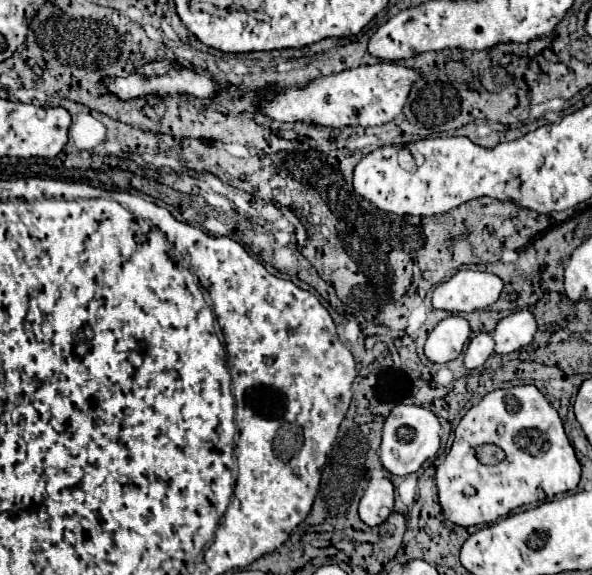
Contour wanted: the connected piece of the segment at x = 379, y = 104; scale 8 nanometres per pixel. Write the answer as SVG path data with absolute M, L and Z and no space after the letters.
M377 63L357 69L349 69L331 77L311 81L305 89L283 89L273 101L261 103L261 113L279 121L307 121L325 127L345 125L385 125L401 113L411 85L417 81L417 73L399 63Z

